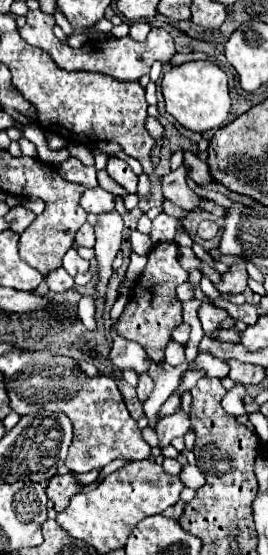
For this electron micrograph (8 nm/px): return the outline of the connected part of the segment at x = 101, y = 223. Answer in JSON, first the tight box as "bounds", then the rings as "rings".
{"bounds":[94,211,124,297],"rings":[[[118,211],[98,215],[94,251],[96,251],[96,261],[98,261],[96,289],[102,297],[106,295],[106,285],[112,275],[112,263],[116,259],[116,253],[120,251],[122,229],[124,229],[124,223],[122,223],[122,217],[118,215]]]}

